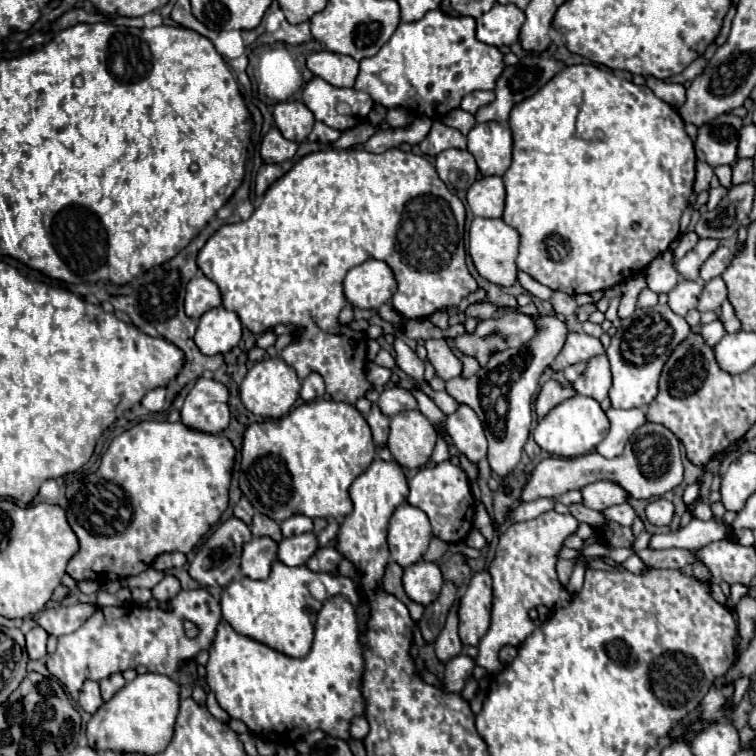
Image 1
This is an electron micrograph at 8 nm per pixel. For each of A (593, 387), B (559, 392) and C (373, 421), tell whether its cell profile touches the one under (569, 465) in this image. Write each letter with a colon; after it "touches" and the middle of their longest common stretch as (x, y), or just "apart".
A: apart
B: apart
C: apart

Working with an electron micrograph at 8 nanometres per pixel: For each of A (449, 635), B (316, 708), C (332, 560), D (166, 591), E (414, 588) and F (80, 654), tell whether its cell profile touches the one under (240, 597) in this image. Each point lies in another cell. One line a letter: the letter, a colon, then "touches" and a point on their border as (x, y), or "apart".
A: apart
B: touches (272, 647)
C: touches (318, 571)
D: apart
E: apart
F: touches (220, 607)

